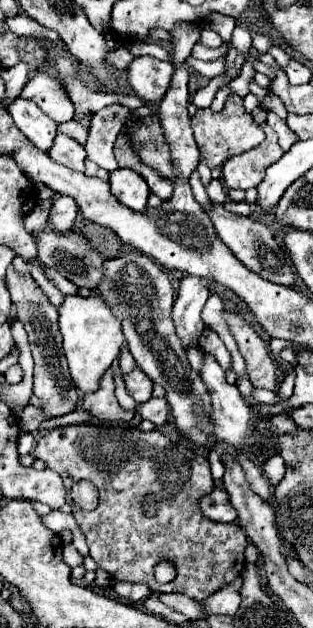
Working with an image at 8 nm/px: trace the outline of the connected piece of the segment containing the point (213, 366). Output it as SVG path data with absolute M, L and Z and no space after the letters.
M204 354L204 364L202 364L202 372L200 372L204 384L208 386L208 390L212 390L212 408L214 408L214 422L216 422L216 436L228 444L232 444L234 448L242 448L242 446L252 446L252 436L254 436L254 416L250 406L244 402L244 398L240 396L240 390L232 384L228 384L224 380L224 370L218 366L218 362Z

